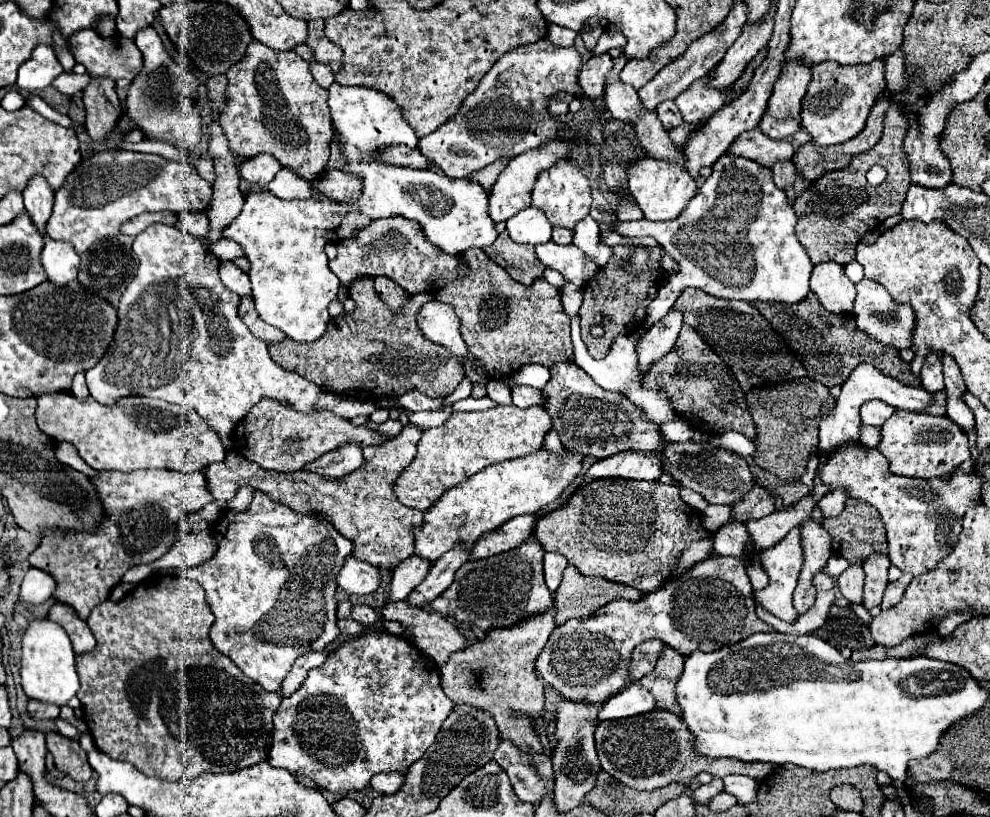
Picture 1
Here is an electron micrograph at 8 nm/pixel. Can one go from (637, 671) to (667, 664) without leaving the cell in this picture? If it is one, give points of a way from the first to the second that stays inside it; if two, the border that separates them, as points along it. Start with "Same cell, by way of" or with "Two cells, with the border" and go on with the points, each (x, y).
Two cells, with the border (640, 681), (641, 678), (644, 678), (655, 669), (657, 660), (666, 645)

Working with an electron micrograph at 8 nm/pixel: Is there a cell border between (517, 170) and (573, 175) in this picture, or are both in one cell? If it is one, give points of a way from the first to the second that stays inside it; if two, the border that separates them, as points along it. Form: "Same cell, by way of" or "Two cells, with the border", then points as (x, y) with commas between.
Two cells, with the border (531, 205), (531, 192), (533, 191), (538, 173), (557, 163), (558, 159), (571, 157)

